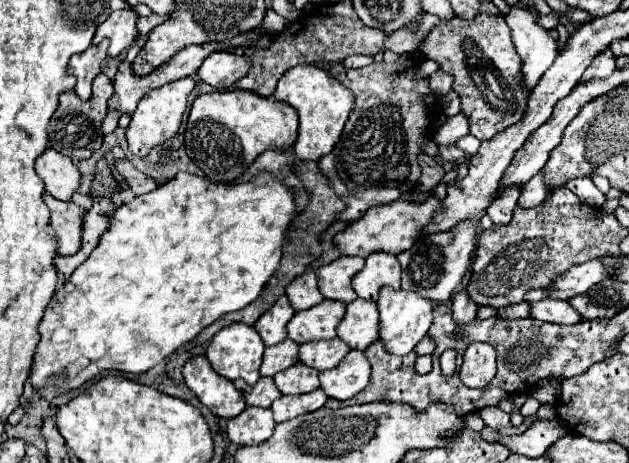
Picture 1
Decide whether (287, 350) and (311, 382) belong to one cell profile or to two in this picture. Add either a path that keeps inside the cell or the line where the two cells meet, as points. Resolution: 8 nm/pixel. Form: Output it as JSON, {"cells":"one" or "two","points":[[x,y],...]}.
{"cells":"two","points":[[274,378],[276,373],[285,371],[288,367],[294,366],[299,362]]}

